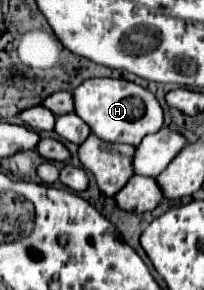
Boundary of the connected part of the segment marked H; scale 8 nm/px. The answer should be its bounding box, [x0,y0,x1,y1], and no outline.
[73,78,163,146]

